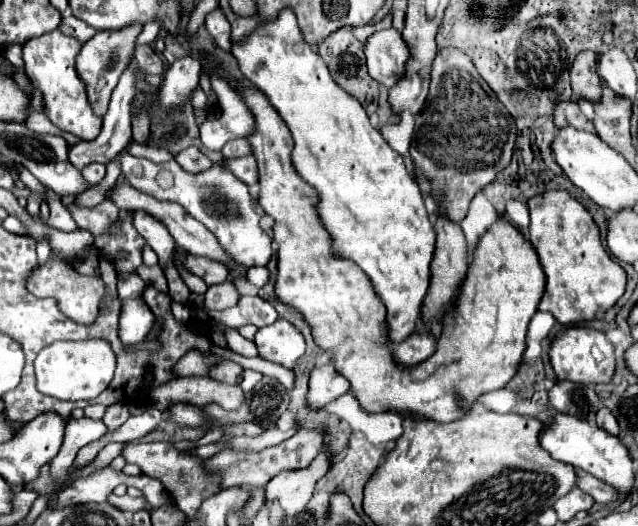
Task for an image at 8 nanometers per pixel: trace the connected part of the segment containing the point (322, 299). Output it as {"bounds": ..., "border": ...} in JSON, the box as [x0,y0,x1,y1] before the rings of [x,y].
{"bounds":[234,88,546,422],"border":[[[234,88],[248,110],[254,116],[254,132],[246,136],[246,140],[252,146],[252,156],[258,162],[258,204],[262,210],[274,218],[274,242],[278,244],[278,276],[274,284],[274,292],[278,302],[288,304],[302,312],[304,320],[308,322],[312,330],[314,342],[326,350],[332,352],[334,368],[350,382],[350,392],[358,398],[360,406],[366,412],[388,412],[394,410],[402,416],[418,416],[424,420],[434,422],[452,422],[462,418],[468,410],[460,404],[466,402],[466,406],[474,404],[482,394],[492,392],[496,388],[506,386],[512,376],[518,372],[520,356],[526,348],[526,330],[530,318],[538,310],[538,302],[544,296],[546,290],[546,278],[544,270],[540,266],[538,254],[534,246],[524,238],[520,230],[516,230],[504,216],[498,216],[496,222],[482,234],[482,238],[476,242],[476,248],[472,252],[472,264],[468,266],[468,272],[462,280],[458,298],[454,306],[448,308],[444,314],[444,330],[438,340],[436,352],[426,358],[424,362],[416,366],[398,366],[392,358],[392,344],[388,340],[388,324],[386,324],[386,310],[382,302],[378,300],[370,278],[354,266],[354,262],[346,262],[340,258],[334,258],[330,254],[330,236],[326,230],[322,230],[322,222],[318,222],[318,214],[314,214],[314,192],[310,186],[294,174],[294,168],[290,166],[290,146],[294,146],[294,140],[290,138],[290,130],[286,130],[286,124],[282,122],[280,114],[270,106],[266,94],[258,88]]]}

